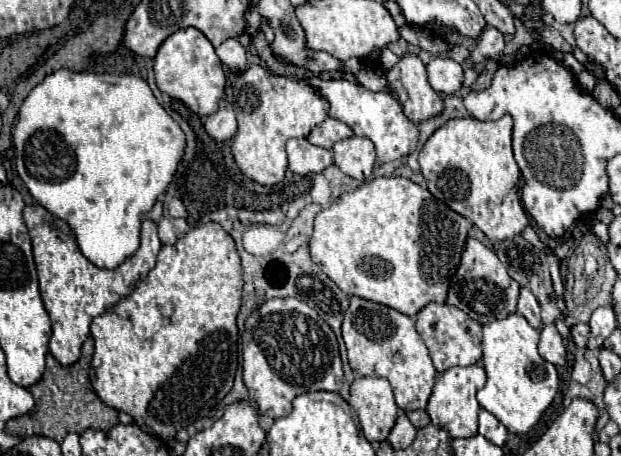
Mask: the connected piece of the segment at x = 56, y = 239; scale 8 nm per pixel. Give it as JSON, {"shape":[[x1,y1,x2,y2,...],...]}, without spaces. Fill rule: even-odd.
{"shape":[[27,205,23,209,23,219,33,243,41,297,53,325,49,349,59,363,71,365,81,355,81,345,89,337,89,325,93,317,103,315,119,299,127,297,135,289,139,279,147,277,147,273,155,267,157,255,161,251,157,225,153,221,143,221,139,251,133,257,129,257,123,265,119,265,115,271,111,271,99,269,89,259,85,259,77,247,75,233,71,231,71,227,63,219,43,209,41,205]]}

